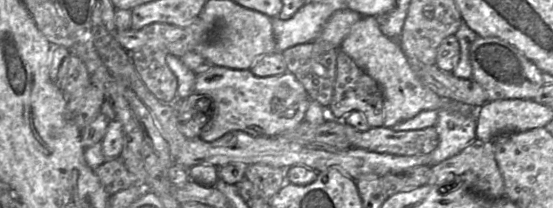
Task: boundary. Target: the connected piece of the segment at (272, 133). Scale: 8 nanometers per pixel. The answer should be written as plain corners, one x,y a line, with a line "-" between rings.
213,65
197,74
194,92
206,94
203,107
212,100
211,120
203,126
200,138
213,142
232,131
243,131
255,137
275,137
297,127
305,120
310,97
304,86
290,72
282,75
259,77
250,69
231,69

